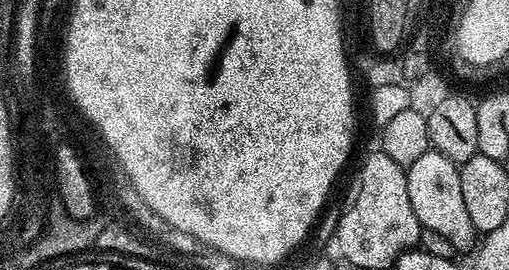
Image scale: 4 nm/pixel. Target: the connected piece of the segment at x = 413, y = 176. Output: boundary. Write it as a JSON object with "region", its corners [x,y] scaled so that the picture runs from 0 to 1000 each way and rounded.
{"region":[[[849,548],[835,563],[835,578],[811,593],[811,607],[798,619],[798,633],[804,744],[811,756],[811,785],[819,785],[825,841],[847,848],[861,870],[874,874],[874,885],[890,904],[896,933],[910,933],[925,907],[931,915],[937,896],[937,856],[929,844],[929,815],[921,815],[919,778],[914,774],[902,615]]]}

